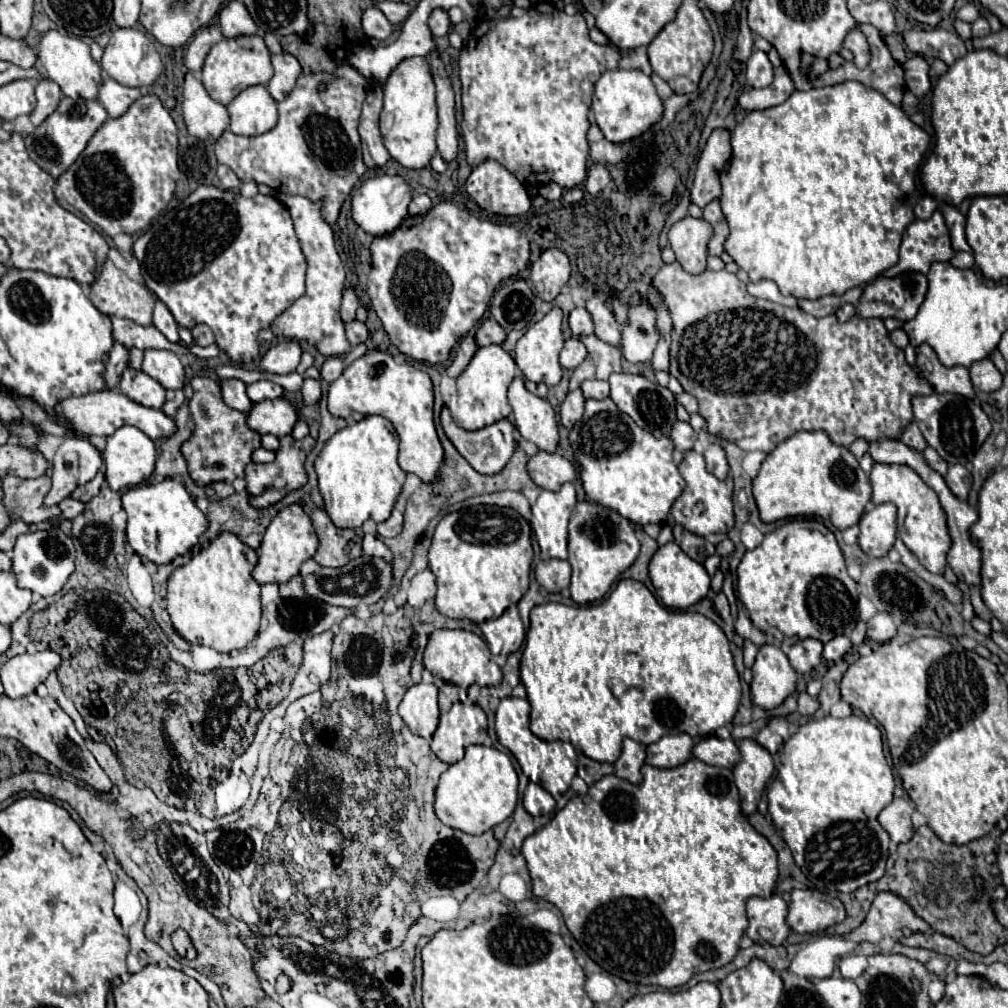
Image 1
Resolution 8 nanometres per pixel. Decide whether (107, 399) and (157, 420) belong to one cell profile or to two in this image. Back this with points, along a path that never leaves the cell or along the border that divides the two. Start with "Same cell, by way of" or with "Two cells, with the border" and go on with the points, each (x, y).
Same cell, by way of (126, 406)

